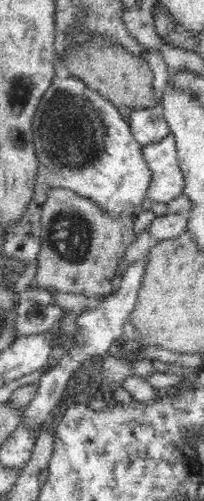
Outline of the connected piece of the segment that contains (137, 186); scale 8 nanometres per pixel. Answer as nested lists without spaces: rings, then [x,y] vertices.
[[[55,76],[48,88],[41,97],[32,123],[39,178],[47,182],[51,188],[67,188],[97,202],[99,208],[113,216],[131,215],[137,209],[140,213],[141,207],[149,204],[146,191],[152,178],[152,171],[143,159],[143,145],[131,133],[122,108],[111,103],[77,77],[61,79]]]

